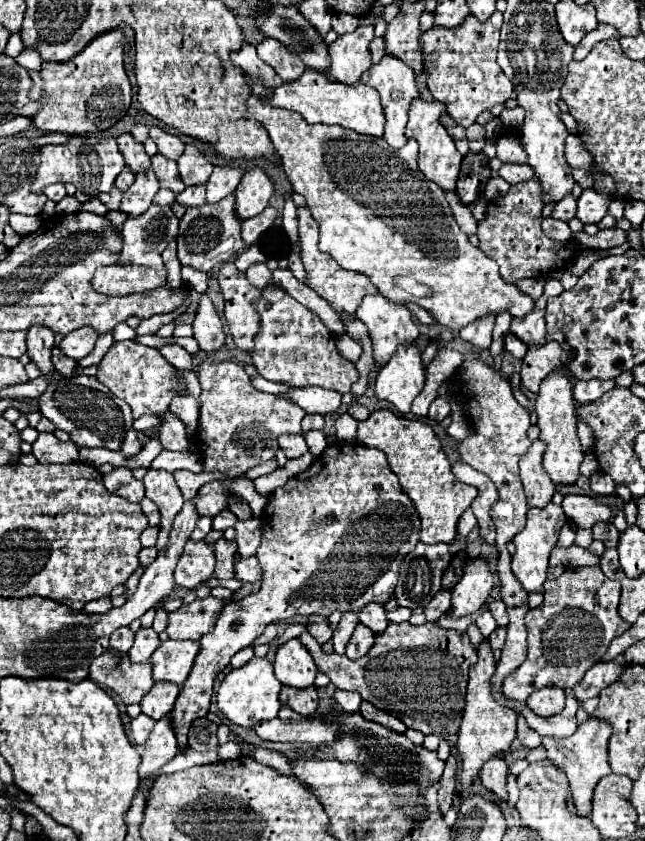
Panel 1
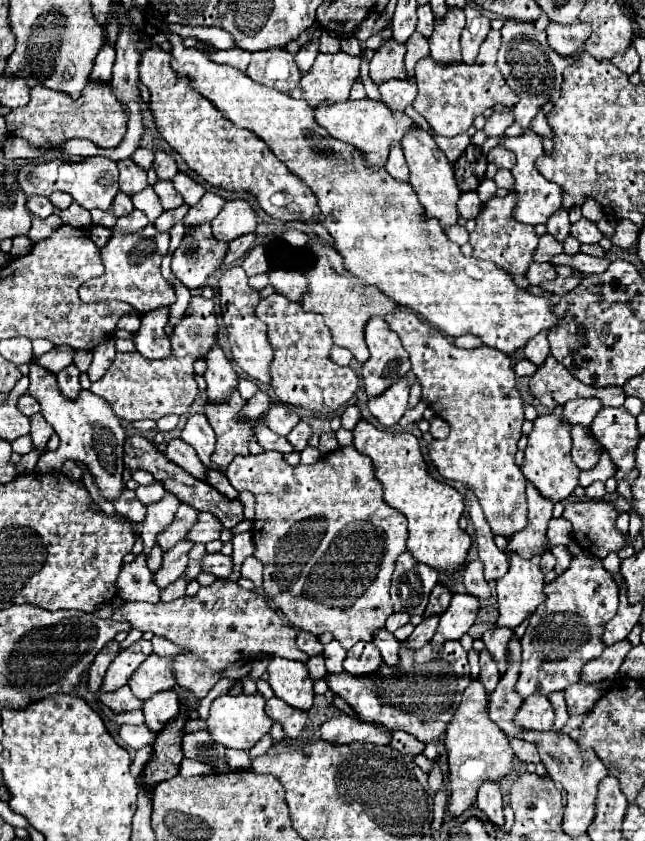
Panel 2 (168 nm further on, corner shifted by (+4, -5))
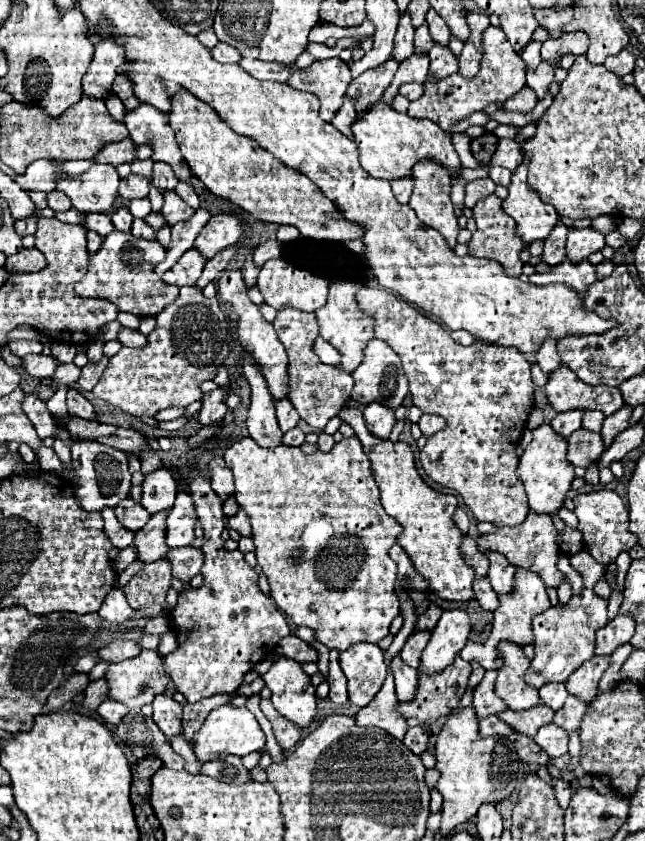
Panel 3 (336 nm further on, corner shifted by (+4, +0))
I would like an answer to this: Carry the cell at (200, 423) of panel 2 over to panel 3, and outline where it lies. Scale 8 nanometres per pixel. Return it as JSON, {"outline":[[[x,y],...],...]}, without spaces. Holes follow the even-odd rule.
{"outline":[[[216,457],[216,461],[208,463],[208,473],[210,473],[210,481],[212,481],[212,489],[226,499],[228,495],[234,495],[234,479],[232,479],[232,471],[226,467],[222,457]]]}

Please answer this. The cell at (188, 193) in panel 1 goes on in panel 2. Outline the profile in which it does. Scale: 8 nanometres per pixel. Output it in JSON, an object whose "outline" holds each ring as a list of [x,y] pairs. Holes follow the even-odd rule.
{"outline":[[[184,204],[182,208],[176,208],[176,210],[170,210],[170,212],[162,212],[162,214],[152,222],[152,226],[158,228],[158,232],[170,232],[170,228],[172,228],[174,224],[178,224],[178,222],[182,220],[182,216],[186,216],[188,208],[190,208],[190,206]]]}

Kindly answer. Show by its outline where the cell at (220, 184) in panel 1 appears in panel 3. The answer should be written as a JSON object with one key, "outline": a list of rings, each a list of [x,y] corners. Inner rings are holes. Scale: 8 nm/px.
{"outline":[[[200,207],[198,211],[194,211],[194,215],[186,223],[176,223],[172,227],[172,245],[166,251],[166,259],[154,267],[154,271],[158,275],[164,275],[178,261],[178,257],[184,255],[184,251],[192,249],[194,239],[200,235],[202,227],[208,223],[210,217],[212,217],[212,213],[204,207]]]}

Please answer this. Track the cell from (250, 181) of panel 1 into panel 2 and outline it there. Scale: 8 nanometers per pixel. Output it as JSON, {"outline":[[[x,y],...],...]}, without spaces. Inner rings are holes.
{"outline":[[[232,200],[224,204],[224,208],[216,216],[216,220],[210,222],[210,226],[216,240],[232,242],[234,238],[256,230],[256,212],[250,208],[248,202]]]}

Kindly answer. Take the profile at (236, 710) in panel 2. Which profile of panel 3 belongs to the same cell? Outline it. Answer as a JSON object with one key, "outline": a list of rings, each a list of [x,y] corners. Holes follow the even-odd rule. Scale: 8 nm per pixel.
{"outline":[[[226,703],[226,705],[216,707],[214,711],[210,711],[202,729],[194,735],[194,743],[196,743],[196,749],[194,749],[196,757],[202,763],[206,763],[206,761],[216,759],[218,755],[224,755],[224,753],[244,757],[252,751],[260,751],[260,749],[264,749],[266,737],[264,737],[264,731],[260,729],[260,723],[256,721],[256,717],[244,705],[234,707],[232,703]]]}

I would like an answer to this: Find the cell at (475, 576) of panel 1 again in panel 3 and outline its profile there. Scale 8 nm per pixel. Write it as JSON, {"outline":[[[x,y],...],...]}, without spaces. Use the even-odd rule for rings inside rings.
{"outline":[[[464,609],[444,611],[432,637],[422,651],[422,669],[426,673],[438,673],[448,667],[460,649],[466,645],[470,633],[470,617]]]}

